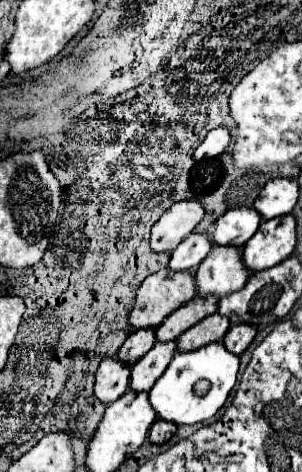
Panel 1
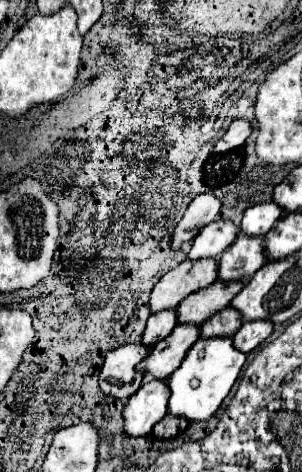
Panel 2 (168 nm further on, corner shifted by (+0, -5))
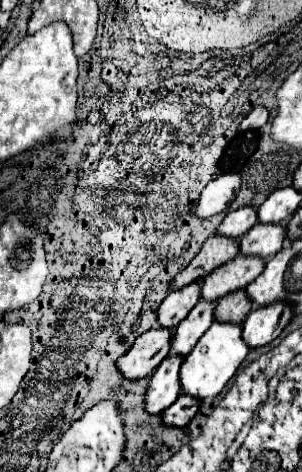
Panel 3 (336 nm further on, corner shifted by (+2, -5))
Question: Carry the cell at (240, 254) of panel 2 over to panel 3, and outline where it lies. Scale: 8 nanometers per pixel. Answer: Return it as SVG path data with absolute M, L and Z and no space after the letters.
M257 222L249 232L239 238L243 254L271 258L283 248L285 242L285 224L261 224Z

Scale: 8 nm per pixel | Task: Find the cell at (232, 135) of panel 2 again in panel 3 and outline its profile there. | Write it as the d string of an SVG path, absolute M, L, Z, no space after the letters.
M255 106L255 108L245 116L245 120L241 122L241 130L261 128L267 120L269 120L269 110L267 110L265 106Z

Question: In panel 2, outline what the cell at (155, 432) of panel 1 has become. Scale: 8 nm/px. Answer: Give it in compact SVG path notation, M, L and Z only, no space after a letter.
M167 414L161 422L155 424L153 436L159 438L159 440L169 440L169 438L175 438L177 434L181 434L185 428L187 428L187 420Z

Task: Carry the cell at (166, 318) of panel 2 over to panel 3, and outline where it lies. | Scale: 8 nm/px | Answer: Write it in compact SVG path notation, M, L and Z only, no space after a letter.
M201 282L187 284L185 288L173 290L159 306L159 324L163 328L175 328L201 300Z

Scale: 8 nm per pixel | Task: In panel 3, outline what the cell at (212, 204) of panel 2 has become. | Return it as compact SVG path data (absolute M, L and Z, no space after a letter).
M227 172L211 180L205 190L201 192L201 200L197 204L197 216L209 218L213 214L219 214L227 210L227 206L233 202L237 190L241 186L241 176L237 172Z

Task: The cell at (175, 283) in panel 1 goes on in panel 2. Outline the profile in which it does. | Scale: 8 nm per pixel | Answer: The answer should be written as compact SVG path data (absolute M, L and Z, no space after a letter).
M213 258L205 260L185 260L177 268L169 270L151 292L151 314L163 312L167 308L177 308L195 290L207 288L217 280L217 262Z

